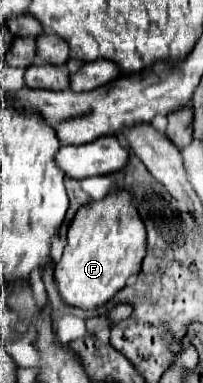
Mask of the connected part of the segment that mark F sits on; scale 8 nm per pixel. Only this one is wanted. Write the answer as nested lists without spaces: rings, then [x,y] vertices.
[[[109,193],[101,201],[91,201],[79,207],[69,231],[67,247],[55,267],[55,281],[65,303],[95,309],[127,285],[127,279],[141,269],[147,253],[147,231],[129,193]]]

